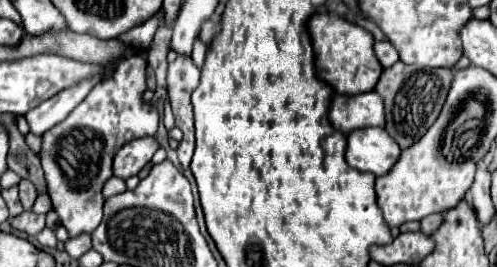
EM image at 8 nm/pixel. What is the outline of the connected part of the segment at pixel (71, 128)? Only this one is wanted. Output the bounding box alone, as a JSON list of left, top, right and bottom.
[41,55,159,237]

